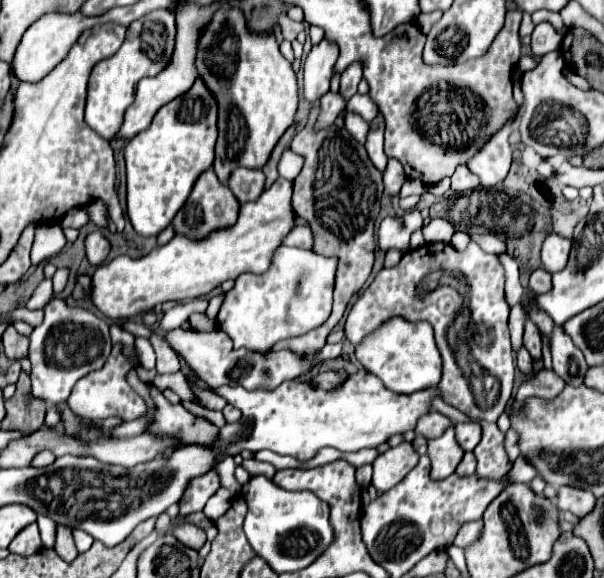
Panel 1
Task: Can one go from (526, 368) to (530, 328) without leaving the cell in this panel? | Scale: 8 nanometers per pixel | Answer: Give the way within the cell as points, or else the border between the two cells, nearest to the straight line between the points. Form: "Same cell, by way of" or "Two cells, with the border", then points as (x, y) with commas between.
Two cells, with the border (524, 347), (529, 351), (529, 354), (531, 355), (531, 358), (533, 358), (534, 361)

